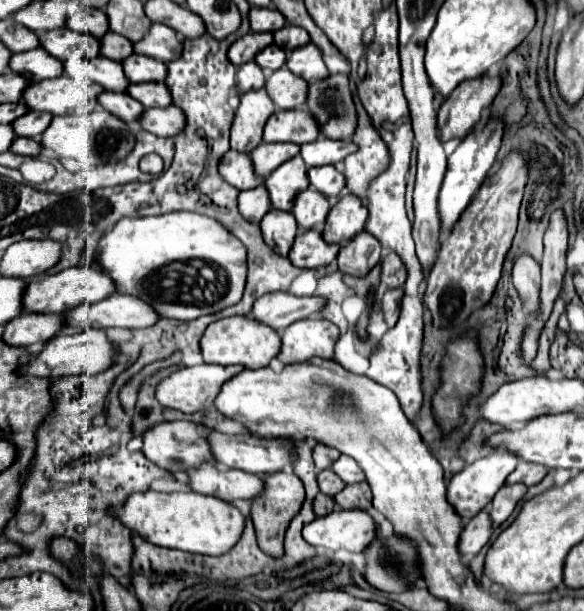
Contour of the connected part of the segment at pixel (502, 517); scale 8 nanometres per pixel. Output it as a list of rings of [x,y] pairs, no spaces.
[[[506,483],[506,485],[496,493],[494,501],[488,505],[488,513],[490,513],[490,517],[492,517],[492,521],[494,521],[496,527],[498,527],[500,523],[504,523],[504,521],[512,515],[516,503],[524,497],[526,489],[528,489],[528,487],[524,487],[524,483],[512,483],[512,485]]]

